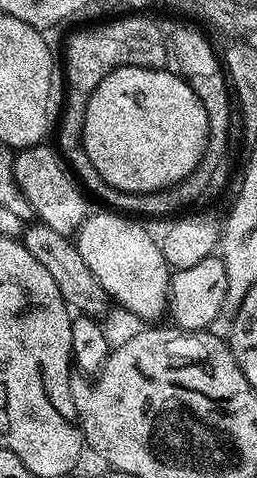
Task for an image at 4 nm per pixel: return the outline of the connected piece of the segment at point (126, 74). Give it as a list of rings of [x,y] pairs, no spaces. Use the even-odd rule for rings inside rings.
[[[115,68],[103,79],[101,86],[93,90],[83,119],[83,145],[85,154],[89,154],[89,162],[97,166],[97,174],[101,174],[101,178],[105,178],[109,186],[126,192],[159,192],[162,188],[171,188],[177,182],[181,182],[202,161],[209,136],[209,118],[206,117],[205,106],[198,100],[198,94],[181,77],[168,72],[158,72],[155,68]]]

